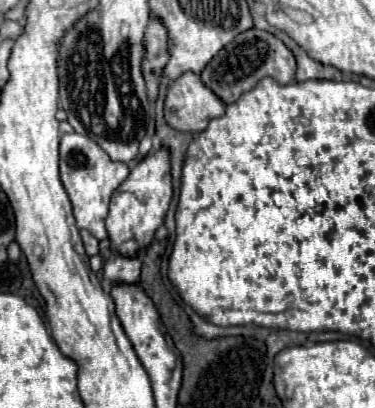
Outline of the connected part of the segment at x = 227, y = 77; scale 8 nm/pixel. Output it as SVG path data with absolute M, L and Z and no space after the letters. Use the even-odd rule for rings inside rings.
M251 28L239 36L235 36L235 40L231 44L227 44L201 72L201 82L215 92L217 98L221 98L221 102L225 104L233 104L243 92L255 88L255 84L269 76L273 80L277 80L279 84L289 84L295 78L295 58L291 56L289 48L277 40L275 36L271 36L269 32ZM235 58L247 58L247 60L235 60Z

